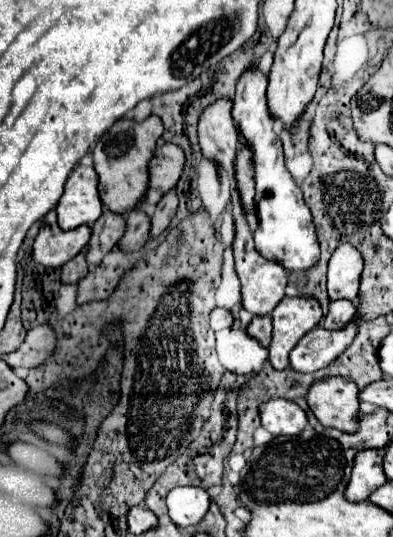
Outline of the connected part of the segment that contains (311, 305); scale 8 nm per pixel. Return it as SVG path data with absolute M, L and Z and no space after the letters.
M285 296L271 312L273 342L269 346L269 362L277 370L289 366L289 352L303 334L321 322L321 306L311 296Z

